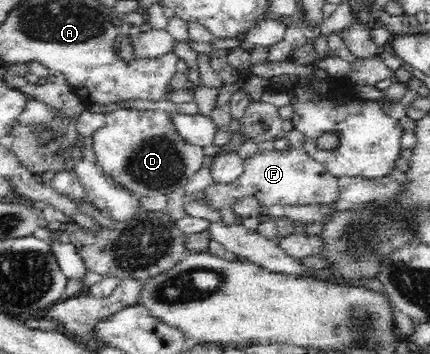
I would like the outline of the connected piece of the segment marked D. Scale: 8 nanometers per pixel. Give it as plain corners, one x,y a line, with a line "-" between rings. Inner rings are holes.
122,108
105,114
104,121
105,125
92,137
96,164
114,182
138,197
182,192
205,163
203,148
181,137
169,113

